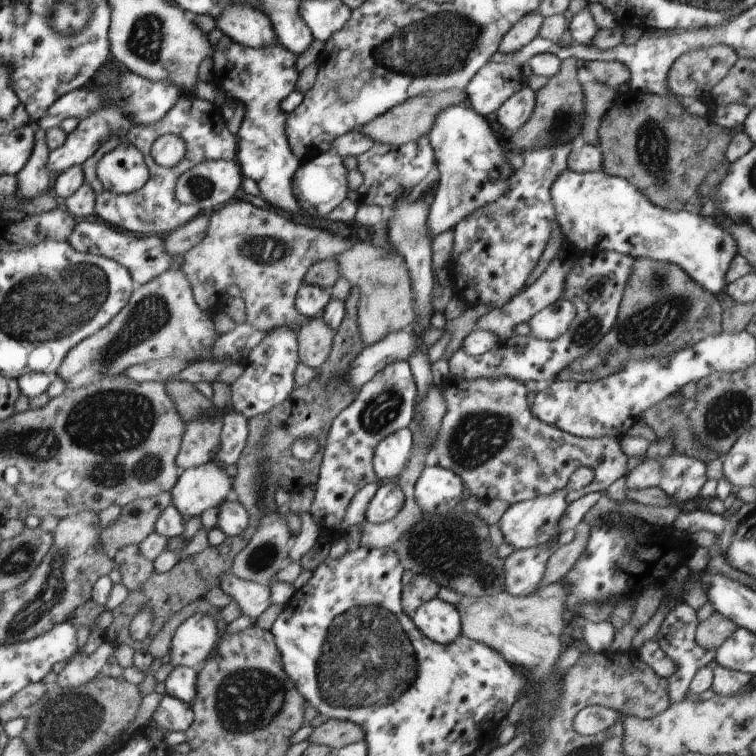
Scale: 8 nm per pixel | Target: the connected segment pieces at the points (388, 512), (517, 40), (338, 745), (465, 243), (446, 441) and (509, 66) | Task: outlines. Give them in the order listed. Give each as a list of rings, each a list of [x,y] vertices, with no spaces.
[[[392,481],[380,483],[374,498],[368,504],[365,520],[374,525],[388,522],[404,508],[404,502],[406,498],[398,484]]]
[[[539,11],[530,12],[524,18],[520,18],[499,42],[499,51],[502,54],[514,54],[524,48],[526,44],[539,36],[538,32],[543,20],[544,16]]]
[[[329,719],[318,728],[314,727],[309,740],[312,745],[324,744],[337,752],[344,746],[364,741],[365,738],[366,732],[362,726],[346,720]]]
[[[577,143],[534,148],[522,154],[524,165],[512,174],[508,188],[492,204],[484,204],[454,229],[453,249],[449,260],[453,296],[472,308],[489,305],[502,308],[516,296],[538,262],[550,240],[556,210],[552,200],[552,184],[568,169],[567,158]]]
[[[448,376],[440,386],[442,398],[446,402],[446,412],[441,420],[440,430],[435,438],[432,450],[436,456],[436,465],[447,468],[461,478],[462,487],[466,487],[471,495],[480,500],[494,498],[504,500],[508,504],[533,499],[537,496],[560,492],[566,488],[570,476],[580,466],[592,468],[594,479],[587,486],[569,492],[566,502],[571,503],[592,492],[605,492],[618,478],[627,472],[629,457],[621,449],[618,438],[606,436],[602,438],[582,438],[564,432],[554,425],[546,424],[532,414],[527,402],[526,383],[508,376],[502,378],[455,378]]]
[[[488,61],[472,76],[465,94],[467,103],[480,116],[487,117],[526,86],[527,79],[514,63]]]

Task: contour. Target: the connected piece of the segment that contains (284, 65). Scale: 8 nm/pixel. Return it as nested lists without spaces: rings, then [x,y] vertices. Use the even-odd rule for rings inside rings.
[[[277,39],[266,48],[250,48],[232,42],[228,50],[213,50],[211,73],[217,86],[245,108],[245,115],[237,132],[237,158],[244,178],[252,178],[258,185],[260,197],[274,208],[290,214],[302,214],[302,208],[292,192],[294,172],[300,168],[300,160],[290,150],[286,136],[288,113],[280,108],[280,102],[295,90],[299,73],[296,54],[292,54]]]

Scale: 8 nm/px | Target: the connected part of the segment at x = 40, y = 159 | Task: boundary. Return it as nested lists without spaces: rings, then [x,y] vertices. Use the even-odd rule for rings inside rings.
[[[38,129],[37,146],[33,151],[32,158],[22,168],[22,171],[17,172],[18,192],[14,194],[15,198],[20,200],[30,200],[37,197],[36,194],[47,194],[48,184],[48,168],[46,163],[49,160],[51,150],[46,144],[46,130]]]

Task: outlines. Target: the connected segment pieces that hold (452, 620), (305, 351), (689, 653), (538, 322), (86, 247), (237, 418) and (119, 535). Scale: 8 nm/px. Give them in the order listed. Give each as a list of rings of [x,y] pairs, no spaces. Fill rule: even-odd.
[[[438,597],[422,604],[411,619],[432,642],[450,644],[461,635],[461,616],[457,607]]]
[[[322,318],[306,320],[297,331],[299,344],[299,362],[313,369],[318,369],[331,351],[334,330]]]
[[[683,601],[666,615],[654,637],[658,641],[660,648],[674,660],[674,664],[676,664],[676,668],[678,668],[670,678],[667,678],[670,705],[676,704],[676,702],[682,702],[682,700],[686,699],[686,692],[688,692],[688,688],[690,688],[690,682],[692,682],[694,674],[716,658],[716,649],[702,648],[702,646],[696,642],[696,631],[700,622],[697,613],[695,609]]]
[[[564,298],[534,314],[528,322],[531,338],[553,340],[562,336],[576,318],[577,308]]]
[[[92,217],[78,221],[74,234],[67,240],[81,253],[105,256],[118,261],[131,272],[135,285],[144,286],[150,280],[172,268],[173,258],[164,250],[164,237],[159,235],[136,235],[130,231],[116,229],[102,220]]]
[[[238,411],[224,414],[220,450],[213,458],[214,462],[235,471],[240,454],[246,446],[248,435],[248,419],[244,414]]]
[[[171,491],[134,500],[133,503],[121,507],[120,520],[108,528],[102,528],[98,536],[100,548],[104,548],[106,552],[110,550],[111,555],[115,555],[118,550],[130,544],[141,543],[153,534],[158,516],[162,516],[164,508],[168,506],[172,506]]]

